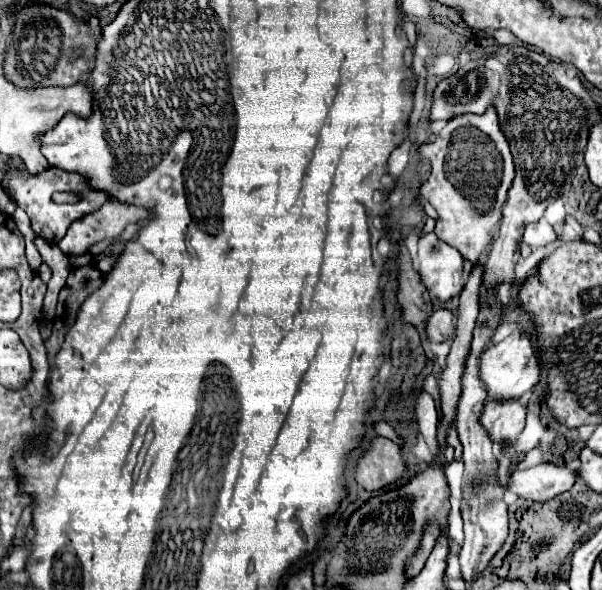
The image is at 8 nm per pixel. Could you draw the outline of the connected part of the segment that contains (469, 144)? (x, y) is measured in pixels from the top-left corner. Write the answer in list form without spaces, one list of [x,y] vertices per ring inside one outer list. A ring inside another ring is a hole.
[[[489,107],[485,115],[461,115],[451,119],[433,143],[419,147],[419,153],[429,159],[433,167],[429,181],[421,185],[421,197],[439,213],[435,227],[437,237],[461,251],[471,267],[477,267],[497,237],[497,225],[503,217],[501,211],[515,177],[509,143],[499,129],[495,109]]]

